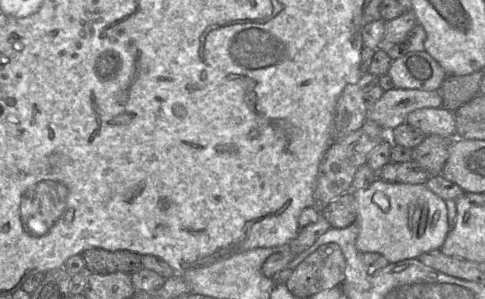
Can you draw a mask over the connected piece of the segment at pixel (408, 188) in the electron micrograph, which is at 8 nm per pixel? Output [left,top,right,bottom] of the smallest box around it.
[354,178,450,263]

